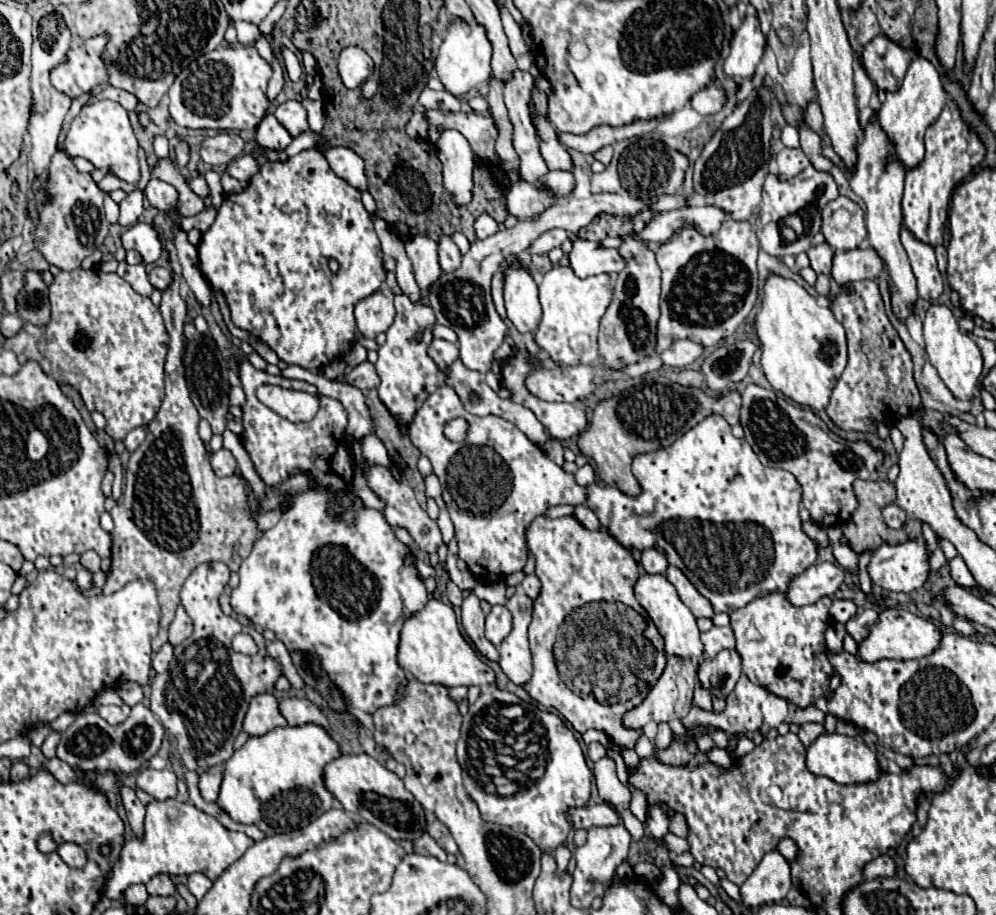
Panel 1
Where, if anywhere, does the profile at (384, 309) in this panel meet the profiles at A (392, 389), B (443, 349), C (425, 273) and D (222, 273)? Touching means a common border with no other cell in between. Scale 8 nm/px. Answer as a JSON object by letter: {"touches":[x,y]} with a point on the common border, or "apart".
{"A":{"touches":[395,313]},"B":"apart","C":"apart","D":{"touches":[361,300]}}

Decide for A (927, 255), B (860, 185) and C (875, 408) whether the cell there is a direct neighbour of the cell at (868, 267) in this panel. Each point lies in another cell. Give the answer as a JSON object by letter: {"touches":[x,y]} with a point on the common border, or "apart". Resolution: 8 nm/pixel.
{"A":"apart","B":{"touches":[877,254]},"C":{"touches":[860,280]}}

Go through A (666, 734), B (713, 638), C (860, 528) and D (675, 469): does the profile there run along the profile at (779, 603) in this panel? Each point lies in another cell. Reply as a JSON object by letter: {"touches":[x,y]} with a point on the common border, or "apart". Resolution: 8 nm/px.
{"A":"apart","B":{"touches":[733,635]},"C":"apart","D":{"touches":[755,599]}}

